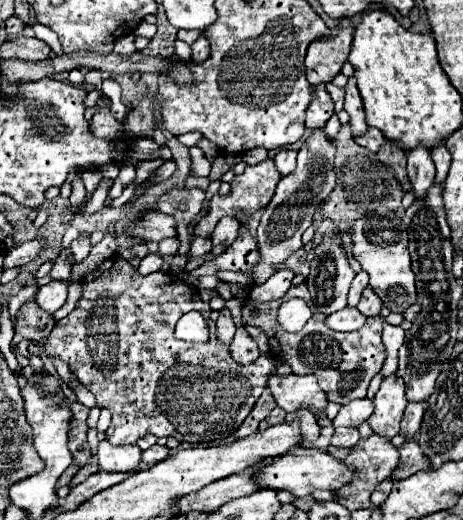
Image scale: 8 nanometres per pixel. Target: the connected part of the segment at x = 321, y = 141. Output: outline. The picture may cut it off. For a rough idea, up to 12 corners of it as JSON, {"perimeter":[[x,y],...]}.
{"perimeter":[[324,128],[298,150],[258,226],[266,282],[302,246],[336,184],[336,146]]}

